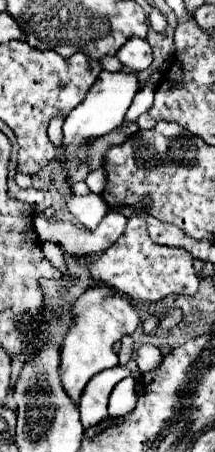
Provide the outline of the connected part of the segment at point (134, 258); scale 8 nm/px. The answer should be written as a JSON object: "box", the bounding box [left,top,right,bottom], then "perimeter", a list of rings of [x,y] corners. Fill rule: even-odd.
{"box":[89,217,199,303],"perimeter":[[[129,217],[127,229],[115,245],[97,257],[95,263],[89,263],[89,271],[95,281],[107,283],[117,291],[129,295],[141,303],[157,303],[171,293],[195,295],[199,287],[199,277],[193,269],[195,257],[179,247],[165,247],[155,243],[147,233],[147,223],[143,217]]]}

